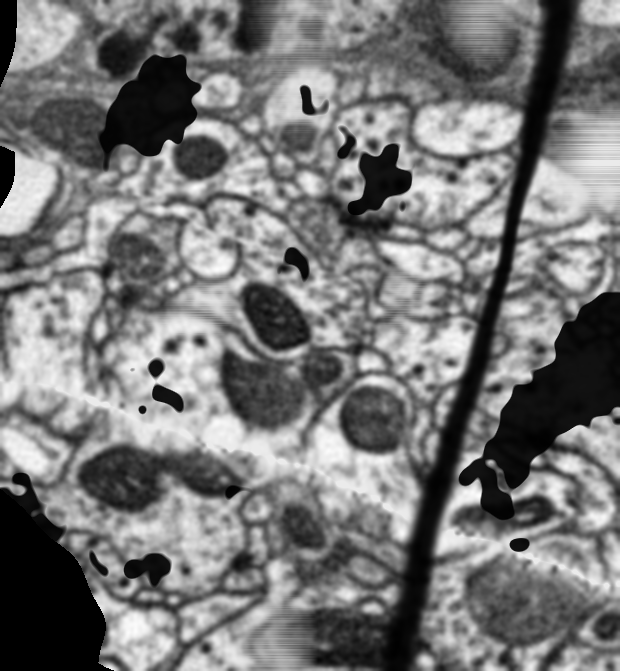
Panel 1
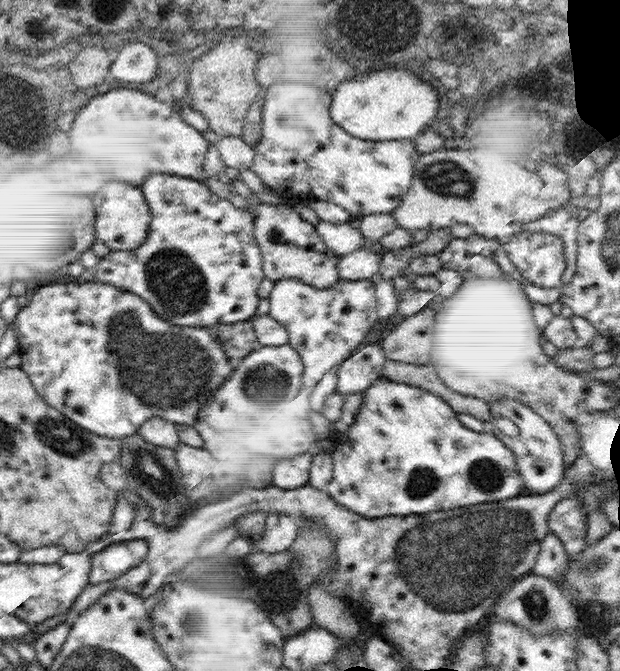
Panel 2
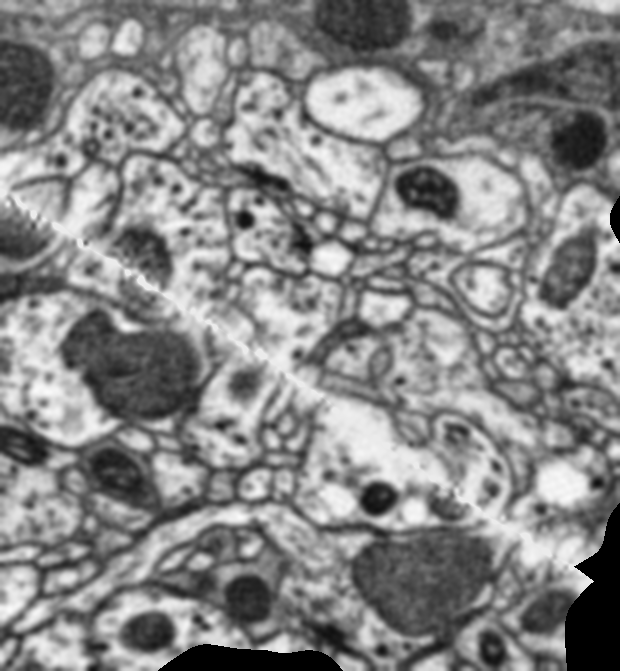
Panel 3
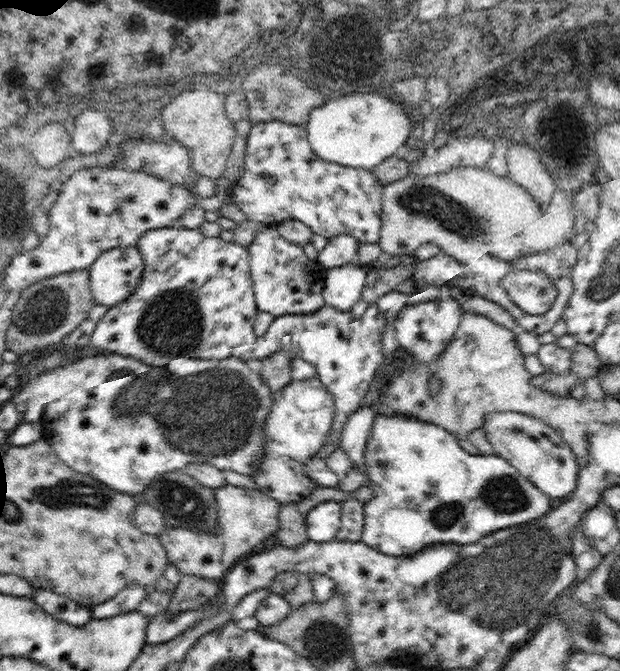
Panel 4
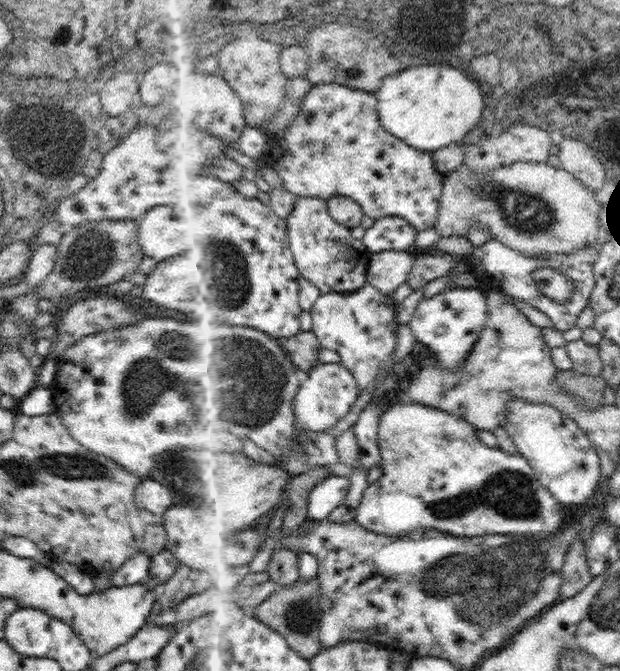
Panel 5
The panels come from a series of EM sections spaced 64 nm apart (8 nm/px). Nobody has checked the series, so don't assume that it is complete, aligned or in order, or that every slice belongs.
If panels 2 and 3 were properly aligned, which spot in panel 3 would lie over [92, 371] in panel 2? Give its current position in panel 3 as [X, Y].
[58, 382]

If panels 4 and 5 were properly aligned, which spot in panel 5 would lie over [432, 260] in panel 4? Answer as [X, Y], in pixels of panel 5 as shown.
[487, 245]

